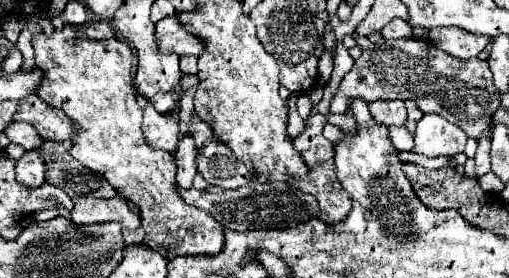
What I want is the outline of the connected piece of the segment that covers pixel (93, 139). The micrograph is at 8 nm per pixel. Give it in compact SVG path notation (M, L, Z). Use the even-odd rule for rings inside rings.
M64 25L64 29L54 31L52 37L38 35L32 41L32 45L36 51L36 67L44 67L44 71L48 71L48 75L44 75L44 83L40 83L38 97L56 109L62 109L70 119L74 119L80 125L80 135L72 141L70 155L76 161L80 161L84 167L102 173L120 195L132 199L138 205L142 213L142 227L146 231L144 243L148 242L148 247L160 251L160 255L168 259L174 259L184 253L208 255L208 257L220 255L224 249L224 225L216 221L208 211L186 205L176 185L174 155L150 147L142 135L136 89L130 75L132 69L130 47L118 39L102 39L102 41L86 39L84 33L76 31L72 25Z

